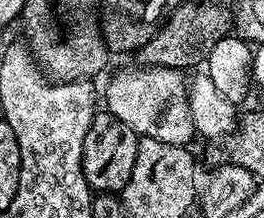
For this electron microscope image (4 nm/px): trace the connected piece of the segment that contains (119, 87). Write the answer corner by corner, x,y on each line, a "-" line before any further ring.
136,67
129,68
126,72
117,72
110,78
105,92
103,88
104,107
112,116
119,118
119,122
131,126
131,130
137,133
138,137
146,136
168,144
188,145
190,143
188,140
195,136
195,129
193,127
193,115
189,109
189,90
186,77
181,77
184,75
175,68

